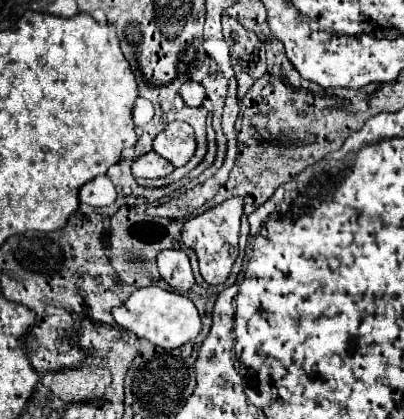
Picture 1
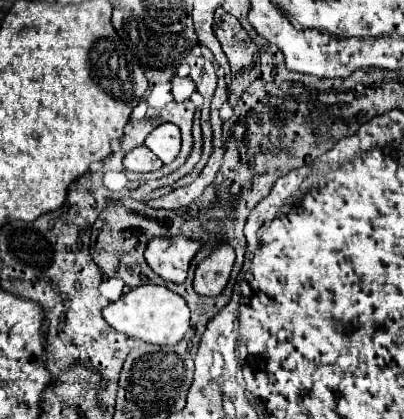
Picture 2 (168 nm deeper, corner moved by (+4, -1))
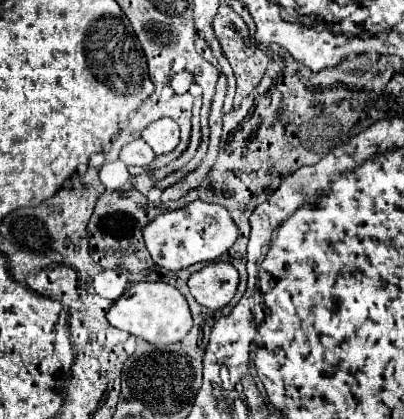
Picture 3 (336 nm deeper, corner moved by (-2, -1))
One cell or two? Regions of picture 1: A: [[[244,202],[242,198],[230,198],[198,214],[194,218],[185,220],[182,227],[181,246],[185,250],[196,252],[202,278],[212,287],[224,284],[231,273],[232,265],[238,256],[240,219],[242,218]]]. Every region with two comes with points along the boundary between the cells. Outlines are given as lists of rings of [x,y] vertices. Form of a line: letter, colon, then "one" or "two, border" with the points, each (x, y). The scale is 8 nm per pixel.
A: one

